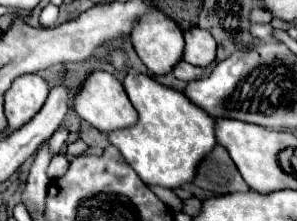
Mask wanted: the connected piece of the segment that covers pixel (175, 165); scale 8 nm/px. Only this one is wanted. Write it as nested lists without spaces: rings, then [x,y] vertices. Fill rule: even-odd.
[[[128,69],[122,85],[138,113],[138,121],[132,127],[108,133],[108,141],[148,185],[176,189],[184,183],[192,183],[192,167],[196,167],[204,151],[216,145],[214,119],[198,105],[192,105],[182,91],[166,87],[136,69]]]

